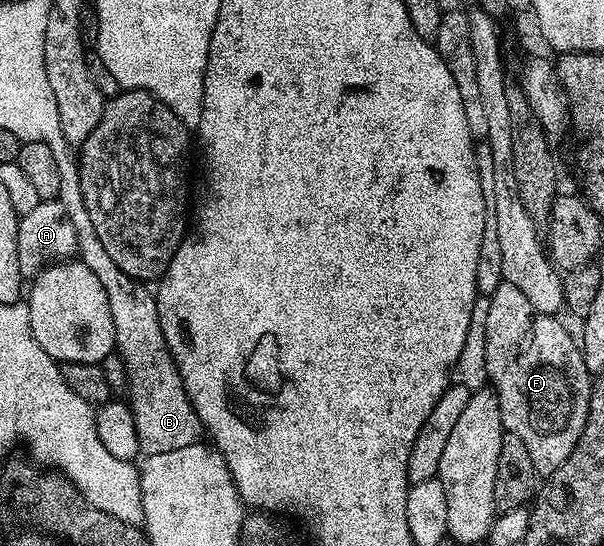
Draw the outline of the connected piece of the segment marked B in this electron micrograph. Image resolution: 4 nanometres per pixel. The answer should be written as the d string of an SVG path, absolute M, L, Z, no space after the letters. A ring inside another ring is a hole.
M73 150L69 154L69 172L65 168L59 168L60 194L57 197L60 204L67 211L67 216L71 219L71 224L75 228L77 240L77 254L80 260L84 262L89 270L94 271L95 276L103 285L106 291L107 302L111 311L112 326L115 327L115 350L121 357L122 364L125 365L127 379L127 400L135 418L136 434L139 436L139 444L142 453L145 456L151 454L167 454L168 451L179 450L180 447L186 447L198 443L204 435L202 422L194 407L191 406L187 398L185 387L182 384L181 375L178 373L177 364L169 353L165 339L162 334L162 326L158 320L158 306L156 295L144 283L133 280L127 274L119 270L119 266L111 261L107 255L107 250L99 242L98 235L91 223L91 216L87 213L85 203L83 202L81 179L78 172L78 157Z

